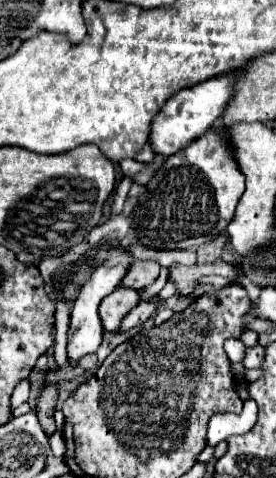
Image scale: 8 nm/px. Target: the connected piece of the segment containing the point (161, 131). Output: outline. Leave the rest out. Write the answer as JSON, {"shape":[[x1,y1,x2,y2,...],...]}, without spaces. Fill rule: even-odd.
{"shape":[[222,75,222,77,214,77,206,83,198,83,196,87,188,87,184,91,178,91,176,95,172,95,172,99,168,99,160,113,152,119,150,125,150,147,156,155,168,157,178,153,182,147,190,145,194,139,198,139,202,133,206,133,210,129,210,125,216,123,216,119,222,115,226,103,230,101,230,93,234,87,236,75]]}

